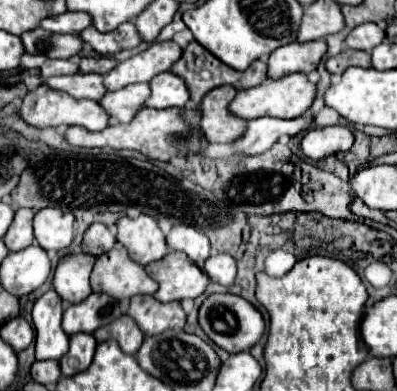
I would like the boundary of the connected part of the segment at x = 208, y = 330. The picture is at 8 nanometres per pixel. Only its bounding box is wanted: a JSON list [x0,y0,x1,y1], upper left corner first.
[198,293,264,353]

